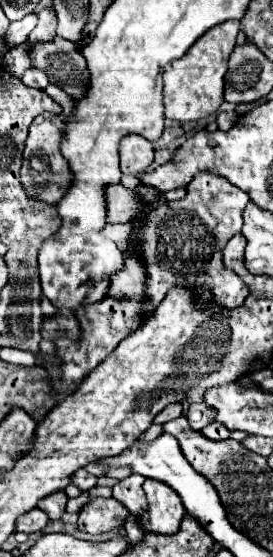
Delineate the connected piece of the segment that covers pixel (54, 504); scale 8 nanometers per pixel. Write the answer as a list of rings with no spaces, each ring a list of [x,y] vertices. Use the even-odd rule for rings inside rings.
[[[61,491],[59,495],[47,495],[47,499],[41,499],[37,503],[37,507],[41,511],[45,511],[49,515],[49,519],[59,519],[65,513],[65,503],[67,503],[67,495]]]

